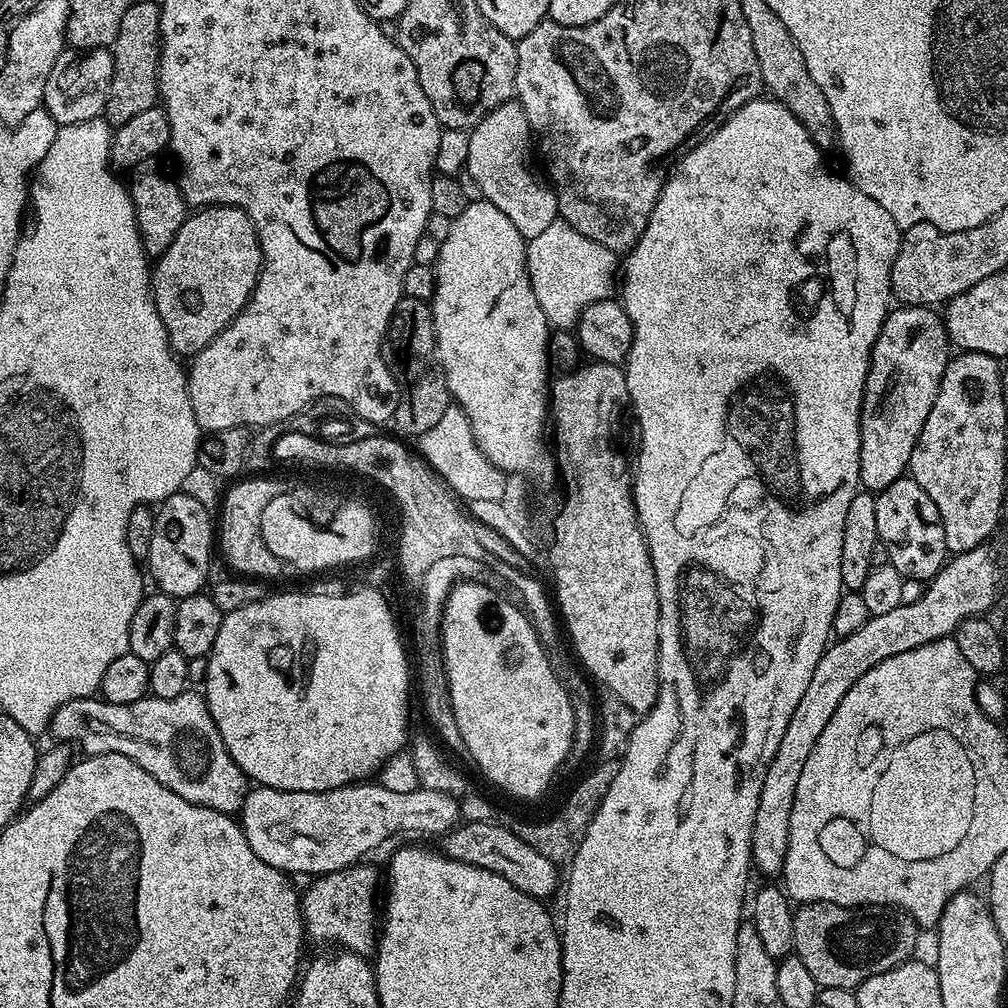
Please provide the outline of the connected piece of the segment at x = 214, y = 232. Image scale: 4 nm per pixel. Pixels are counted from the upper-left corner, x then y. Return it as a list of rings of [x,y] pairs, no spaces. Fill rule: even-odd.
[[[214,204],[184,217],[174,242],[151,269],[152,299],[177,357],[195,356],[232,322],[252,297],[263,263],[256,227],[241,208]]]

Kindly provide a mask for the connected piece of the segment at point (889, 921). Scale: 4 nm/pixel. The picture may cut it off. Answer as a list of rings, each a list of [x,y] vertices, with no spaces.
[[[802,904],[793,911],[794,954],[802,958],[806,970],[820,988],[842,986],[855,990],[862,981],[872,974],[882,974],[894,966],[903,964],[913,955],[916,948],[918,925],[906,912],[894,907],[865,906],[843,908],[837,904]]]

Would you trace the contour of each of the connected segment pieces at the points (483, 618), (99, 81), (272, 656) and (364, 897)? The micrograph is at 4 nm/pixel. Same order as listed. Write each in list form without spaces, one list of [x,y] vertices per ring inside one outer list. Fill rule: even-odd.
[[[458,583],[444,606],[443,651],[454,718],[466,744],[467,755],[472,756],[481,774],[502,791],[524,800],[542,795],[555,778],[556,771],[565,767],[576,719],[568,691],[550,666],[528,617],[487,583]]]
[[[108,48],[67,49],[60,54],[47,79],[43,107],[58,124],[97,119],[103,113],[112,80],[113,56]]]
[[[273,591],[266,598],[262,598],[258,602],[250,602],[250,606],[242,606],[242,610],[234,610],[233,612],[224,613],[224,621],[222,626],[218,626],[218,638],[214,638],[214,646],[212,651],[208,653],[208,665],[206,666],[206,678],[202,685],[202,695],[204,701],[208,704],[210,714],[214,718],[214,722],[218,728],[218,734],[222,736],[222,742],[226,746],[226,750],[230,754],[230,758],[234,758],[234,762],[240,769],[244,771],[249,781],[255,782],[257,785],[273,788],[274,790],[290,790],[291,792],[325,792],[326,790],[334,790],[341,788],[344,784],[355,784],[364,782],[369,779],[371,774],[379,773],[384,764],[392,755],[399,753],[401,749],[409,743],[410,733],[408,734],[408,660],[410,664],[410,656],[404,653],[404,644],[400,641],[400,632],[396,629],[396,619],[394,612],[386,612],[381,615],[371,615],[362,610],[360,604],[357,603],[355,594],[348,596],[327,596],[324,592],[276,592]]]
[[[361,862],[346,870],[317,876],[308,889],[303,889],[304,930],[309,941],[324,944],[320,946],[339,946],[343,951],[356,952],[365,958],[375,953],[378,939],[376,891],[382,888],[382,872],[368,863]]]

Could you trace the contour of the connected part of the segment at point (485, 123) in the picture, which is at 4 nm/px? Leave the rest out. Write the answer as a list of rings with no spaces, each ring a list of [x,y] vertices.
[[[515,99],[487,112],[468,132],[468,138],[466,169],[478,182],[484,199],[498,206],[498,210],[514,222],[518,234],[522,234],[525,241],[536,238],[546,226],[557,220],[555,191],[547,183],[544,185],[532,169],[534,133],[522,106]]]

